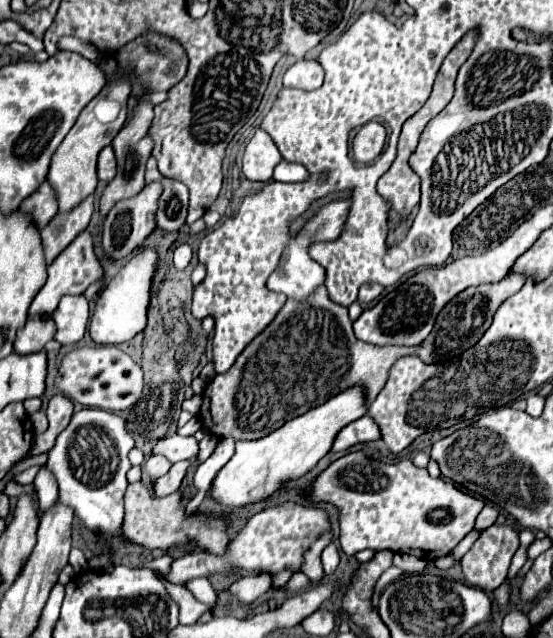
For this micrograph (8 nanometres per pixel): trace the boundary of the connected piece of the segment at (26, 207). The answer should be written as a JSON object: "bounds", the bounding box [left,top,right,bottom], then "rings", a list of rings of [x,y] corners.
{"bounds":[19,182,57,232],"rings":[[[43,182],[39,190],[21,204],[19,210],[29,214],[35,222],[35,228],[41,232],[49,224],[49,220],[57,214],[57,202],[53,198],[53,190],[49,190],[49,184]]]}

